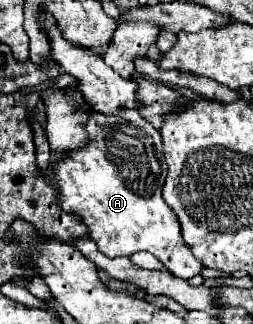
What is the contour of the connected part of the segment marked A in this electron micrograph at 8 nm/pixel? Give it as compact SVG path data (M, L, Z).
M124 109L114 115L90 113L86 125L90 143L58 163L50 163L52 153L40 123L34 119L30 119L30 123L34 129L38 167L46 171L46 177L58 183L64 211L82 219L90 231L90 239L96 241L104 255L128 257L136 251L148 251L180 279L190 279L204 269L184 243L176 213L162 199L166 161L160 133L146 123L138 111Z

